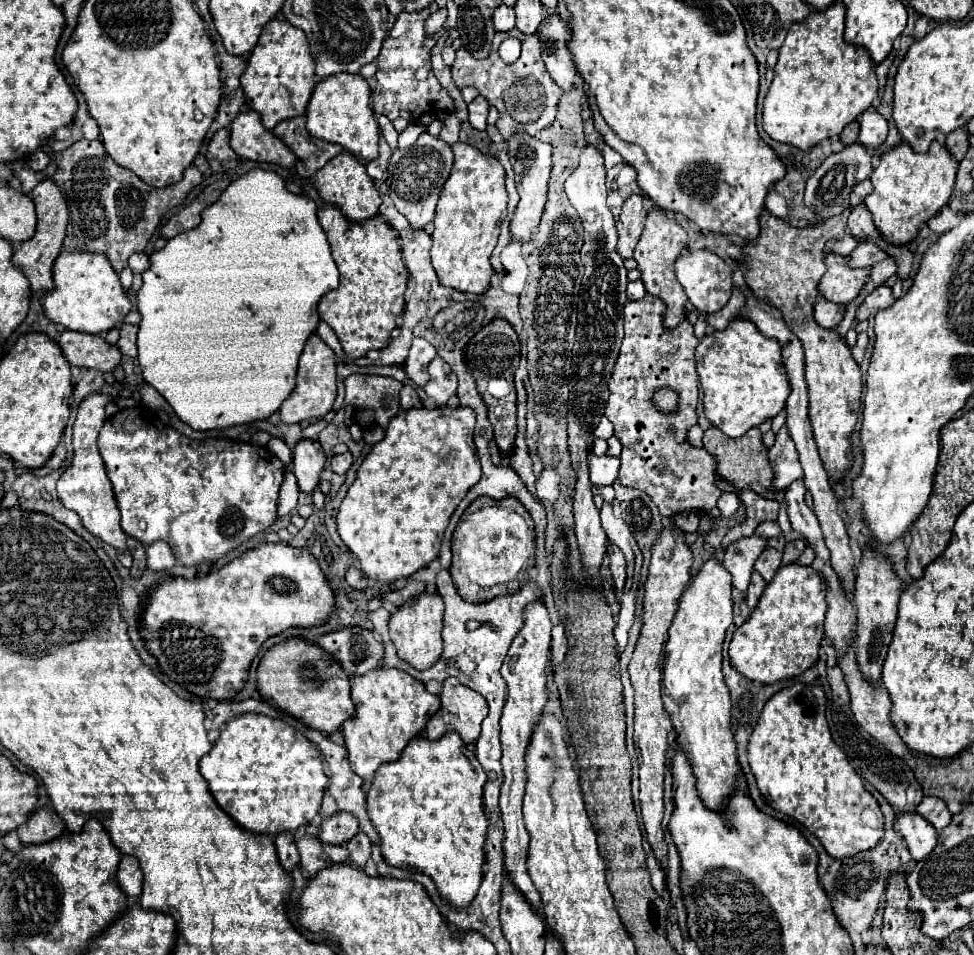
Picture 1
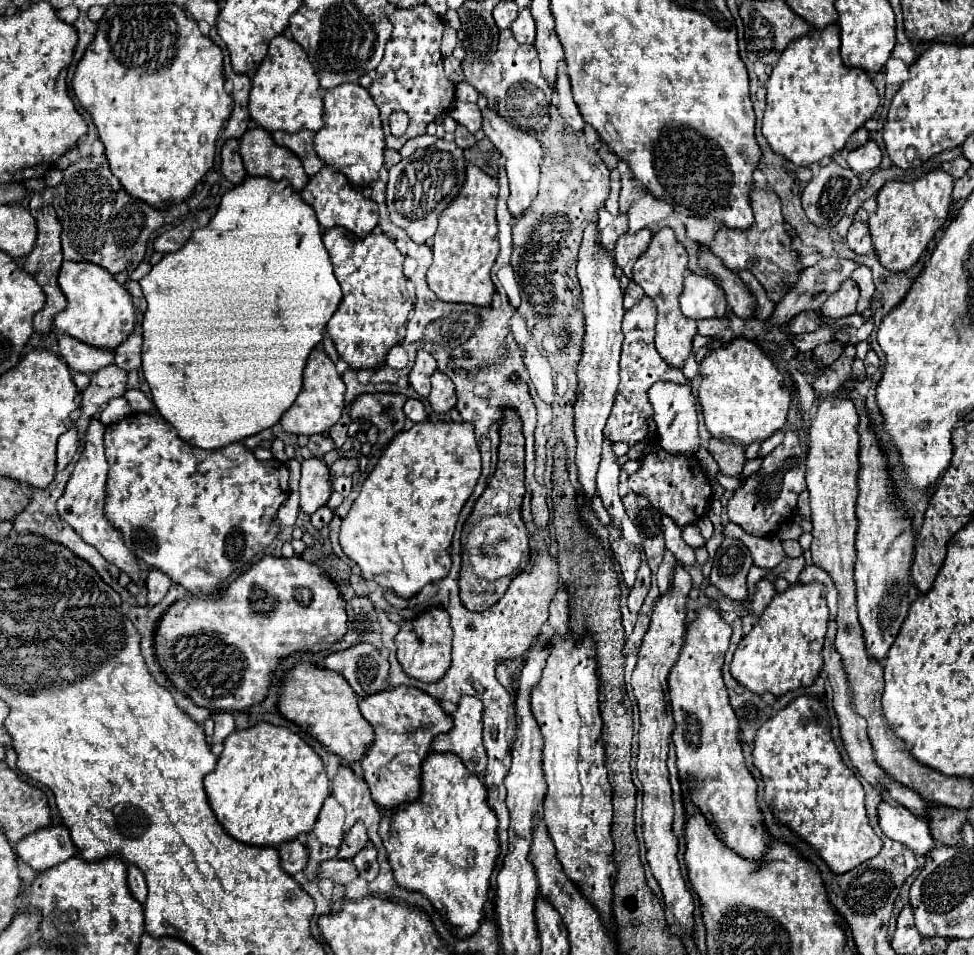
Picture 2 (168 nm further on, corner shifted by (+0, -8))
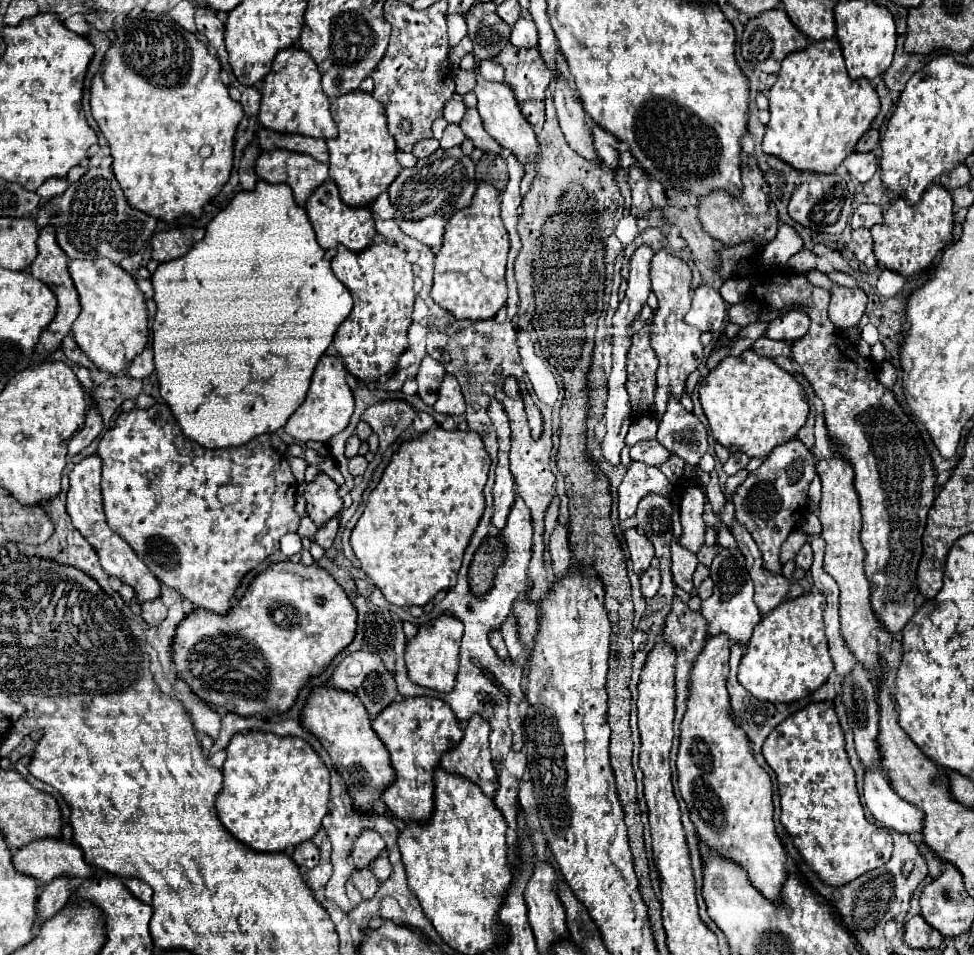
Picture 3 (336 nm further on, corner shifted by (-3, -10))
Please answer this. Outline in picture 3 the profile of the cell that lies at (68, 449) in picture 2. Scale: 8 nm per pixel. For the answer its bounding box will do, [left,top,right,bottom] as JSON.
[68,407,104,455]

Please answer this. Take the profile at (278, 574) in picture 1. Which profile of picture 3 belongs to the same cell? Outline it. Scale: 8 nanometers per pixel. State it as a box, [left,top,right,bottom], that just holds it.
[174,561,356,717]

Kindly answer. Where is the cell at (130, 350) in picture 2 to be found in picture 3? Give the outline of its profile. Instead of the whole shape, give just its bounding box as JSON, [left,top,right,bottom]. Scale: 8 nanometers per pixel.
[128,345,154,379]

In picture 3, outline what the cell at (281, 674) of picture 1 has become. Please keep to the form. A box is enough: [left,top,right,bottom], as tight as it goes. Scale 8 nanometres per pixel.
[302,687,396,811]

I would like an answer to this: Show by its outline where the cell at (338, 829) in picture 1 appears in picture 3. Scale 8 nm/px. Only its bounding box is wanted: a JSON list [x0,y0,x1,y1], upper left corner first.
[350,829,386,869]

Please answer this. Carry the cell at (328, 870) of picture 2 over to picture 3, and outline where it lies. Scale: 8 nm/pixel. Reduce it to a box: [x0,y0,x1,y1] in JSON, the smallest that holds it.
[352,869,382,899]

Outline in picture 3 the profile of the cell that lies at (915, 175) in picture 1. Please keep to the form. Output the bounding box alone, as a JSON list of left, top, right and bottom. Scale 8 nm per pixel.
[872,185,954,277]

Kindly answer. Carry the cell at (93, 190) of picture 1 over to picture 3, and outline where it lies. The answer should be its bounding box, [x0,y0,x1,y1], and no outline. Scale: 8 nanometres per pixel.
[36,167,156,263]

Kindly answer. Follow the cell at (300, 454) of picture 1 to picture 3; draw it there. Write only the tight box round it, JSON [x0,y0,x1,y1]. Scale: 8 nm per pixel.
[306,473,342,527]

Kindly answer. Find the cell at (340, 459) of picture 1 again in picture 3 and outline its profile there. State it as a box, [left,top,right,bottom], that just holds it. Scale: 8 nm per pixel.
[348,455,368,477]

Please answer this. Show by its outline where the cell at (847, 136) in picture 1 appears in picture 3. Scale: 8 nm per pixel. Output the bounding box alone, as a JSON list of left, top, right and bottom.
[856,129,880,153]

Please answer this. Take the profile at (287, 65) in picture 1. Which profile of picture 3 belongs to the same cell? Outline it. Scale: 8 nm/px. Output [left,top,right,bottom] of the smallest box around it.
[258,49,338,139]

